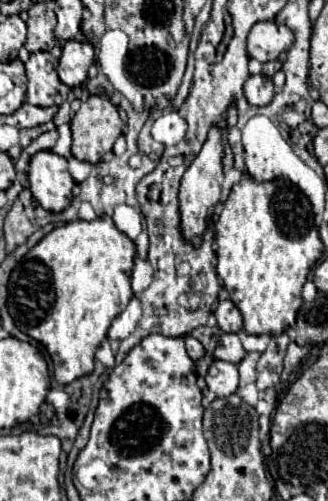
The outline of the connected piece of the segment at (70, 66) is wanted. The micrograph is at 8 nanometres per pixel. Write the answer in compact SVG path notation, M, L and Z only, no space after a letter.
M67 41L63 45L63 55L59 59L59 79L69 87L79 87L87 81L87 69L93 65L95 53L89 41Z

